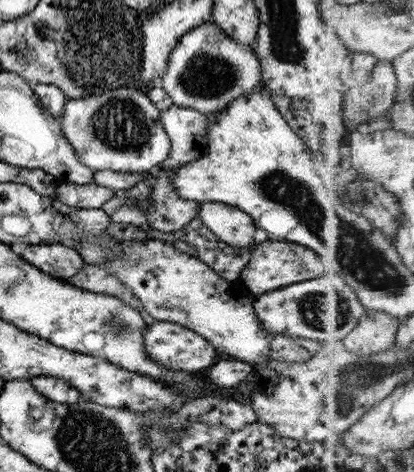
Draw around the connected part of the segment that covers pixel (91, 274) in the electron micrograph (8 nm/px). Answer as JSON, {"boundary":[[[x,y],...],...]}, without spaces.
{"boundary":[[[87,264],[81,268],[74,276],[65,280],[68,284],[76,288],[89,290],[96,294],[109,294],[121,300],[126,306],[131,306],[134,310],[140,313],[142,321],[150,325],[153,319],[150,314],[146,314],[142,303],[132,296],[130,289],[126,285],[122,285],[115,276],[108,274],[103,267]]]}

